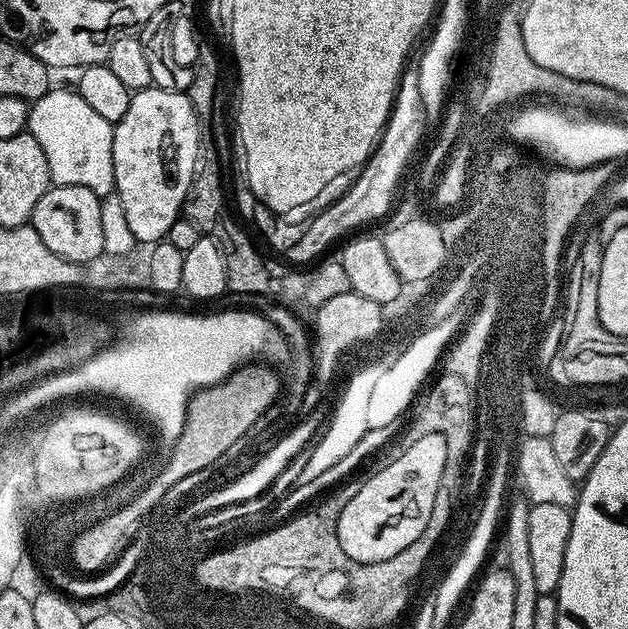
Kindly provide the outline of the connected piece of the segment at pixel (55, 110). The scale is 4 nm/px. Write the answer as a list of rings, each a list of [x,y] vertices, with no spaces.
[[[50,89],[30,104],[26,130],[41,145],[45,161],[49,161],[49,173],[54,186],[81,185],[93,189],[100,197],[113,191],[113,133],[112,123],[100,117],[79,96],[78,90],[56,91]]]

